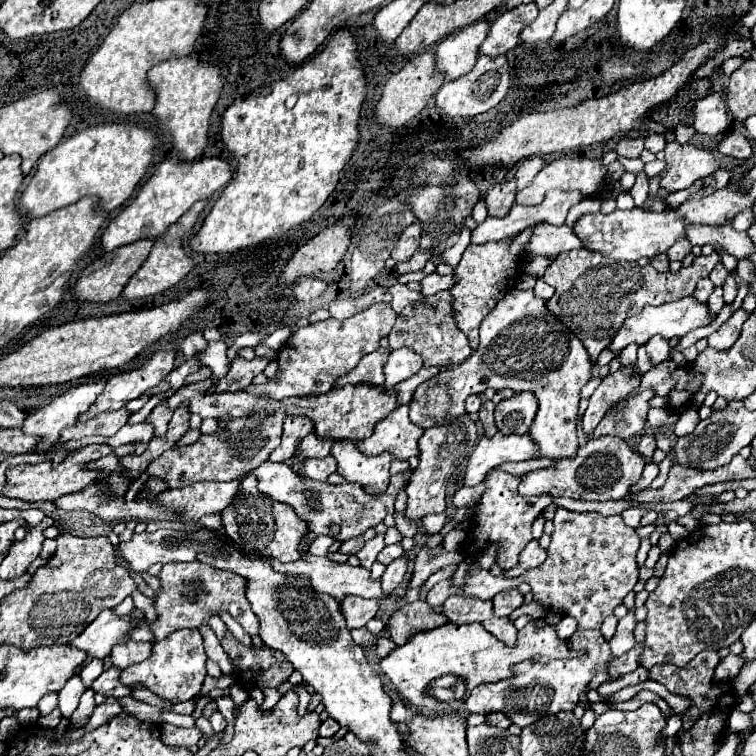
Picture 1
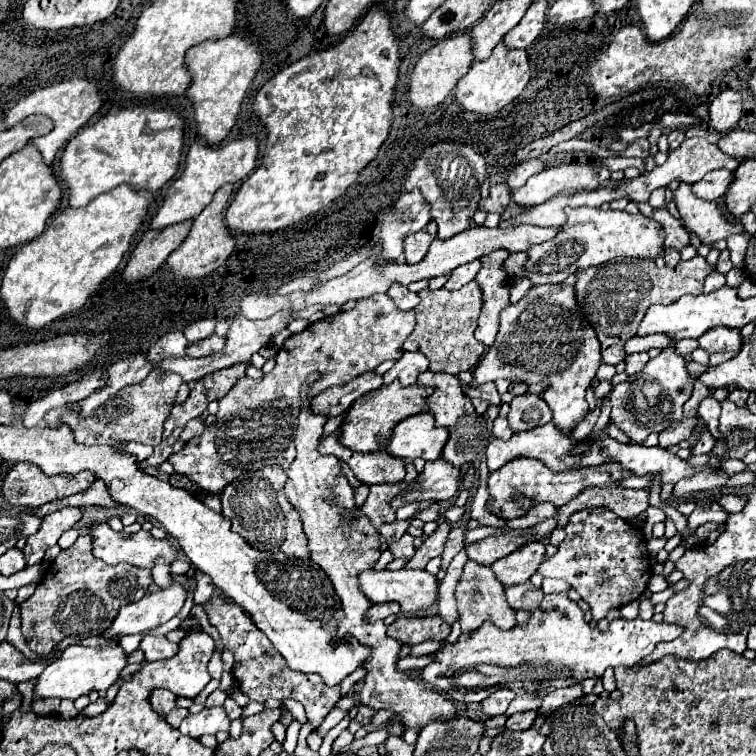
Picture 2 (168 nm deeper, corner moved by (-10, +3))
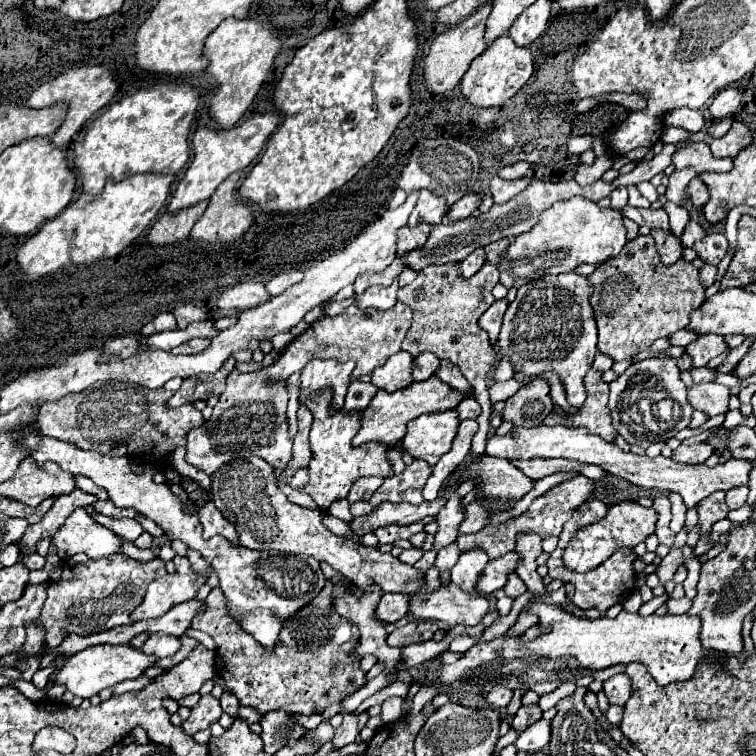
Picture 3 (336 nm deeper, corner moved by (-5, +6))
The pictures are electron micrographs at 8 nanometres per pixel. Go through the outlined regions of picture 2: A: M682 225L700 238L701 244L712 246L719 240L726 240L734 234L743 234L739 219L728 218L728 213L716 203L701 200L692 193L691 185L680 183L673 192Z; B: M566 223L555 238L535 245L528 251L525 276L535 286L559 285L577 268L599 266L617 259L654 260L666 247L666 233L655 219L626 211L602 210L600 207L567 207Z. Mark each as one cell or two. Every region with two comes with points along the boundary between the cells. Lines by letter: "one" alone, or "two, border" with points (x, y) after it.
A: one
B: one

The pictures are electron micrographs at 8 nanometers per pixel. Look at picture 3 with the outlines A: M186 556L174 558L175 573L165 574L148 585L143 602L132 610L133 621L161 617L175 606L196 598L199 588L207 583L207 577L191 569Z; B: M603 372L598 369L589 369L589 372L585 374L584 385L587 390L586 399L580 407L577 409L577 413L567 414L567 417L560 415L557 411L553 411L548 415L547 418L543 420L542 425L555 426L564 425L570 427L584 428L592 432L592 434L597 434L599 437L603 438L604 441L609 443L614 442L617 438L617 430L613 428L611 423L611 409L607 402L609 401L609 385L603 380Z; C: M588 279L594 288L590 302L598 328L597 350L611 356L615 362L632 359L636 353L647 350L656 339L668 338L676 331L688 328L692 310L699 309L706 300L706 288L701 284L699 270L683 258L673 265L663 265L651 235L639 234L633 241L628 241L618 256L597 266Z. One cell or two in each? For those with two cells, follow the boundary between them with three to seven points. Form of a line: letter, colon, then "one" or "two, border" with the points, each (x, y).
A: one
B: one
C: one

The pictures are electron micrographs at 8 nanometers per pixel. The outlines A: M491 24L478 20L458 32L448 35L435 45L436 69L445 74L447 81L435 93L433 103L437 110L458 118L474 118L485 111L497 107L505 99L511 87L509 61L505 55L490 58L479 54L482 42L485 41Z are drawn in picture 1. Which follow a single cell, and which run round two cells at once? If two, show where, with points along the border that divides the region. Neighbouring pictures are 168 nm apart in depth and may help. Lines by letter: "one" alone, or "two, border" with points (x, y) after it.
A: two, border (479, 54), (473, 67), (465, 75), (447, 80)

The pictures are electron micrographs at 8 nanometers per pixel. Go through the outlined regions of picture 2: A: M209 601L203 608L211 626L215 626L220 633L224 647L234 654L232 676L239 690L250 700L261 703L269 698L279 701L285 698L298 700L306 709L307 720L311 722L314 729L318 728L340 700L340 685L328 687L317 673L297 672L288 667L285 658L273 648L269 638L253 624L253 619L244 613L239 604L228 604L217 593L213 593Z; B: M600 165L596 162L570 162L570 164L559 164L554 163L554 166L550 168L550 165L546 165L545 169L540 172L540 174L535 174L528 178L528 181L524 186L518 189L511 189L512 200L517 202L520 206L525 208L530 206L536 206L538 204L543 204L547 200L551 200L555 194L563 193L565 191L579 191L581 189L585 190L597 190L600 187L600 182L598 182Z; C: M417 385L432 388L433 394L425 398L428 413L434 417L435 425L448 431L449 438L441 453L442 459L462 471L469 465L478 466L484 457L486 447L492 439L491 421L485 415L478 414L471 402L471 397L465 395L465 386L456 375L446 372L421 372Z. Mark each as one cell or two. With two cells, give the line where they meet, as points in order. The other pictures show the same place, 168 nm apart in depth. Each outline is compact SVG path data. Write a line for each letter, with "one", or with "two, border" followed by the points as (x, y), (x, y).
A: one
B: one
C: one

